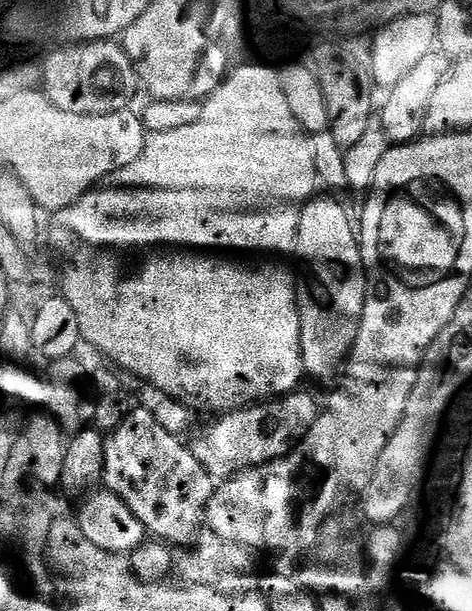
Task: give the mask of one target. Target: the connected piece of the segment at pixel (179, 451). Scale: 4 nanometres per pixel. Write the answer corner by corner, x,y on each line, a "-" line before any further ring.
141,408
131,410
105,440
101,476
105,489
120,496
151,535
174,548
189,547
203,529
206,505
216,485
204,464
179,435
168,432
152,412

